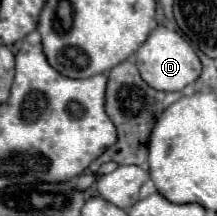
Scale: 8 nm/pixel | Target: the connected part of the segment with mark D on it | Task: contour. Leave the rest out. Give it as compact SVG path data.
M161 25L151 31L149 39L139 47L135 57L145 83L157 87L159 91L181 91L185 85L193 83L201 73L201 61L193 47L179 33Z

